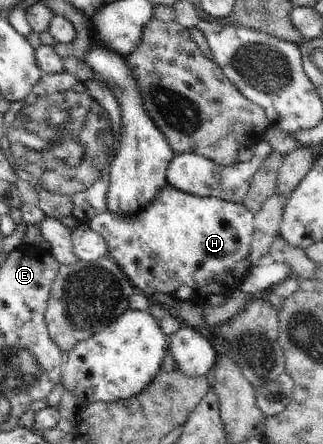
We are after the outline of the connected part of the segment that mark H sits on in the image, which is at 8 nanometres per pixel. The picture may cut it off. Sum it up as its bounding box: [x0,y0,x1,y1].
[88,183,255,302]

